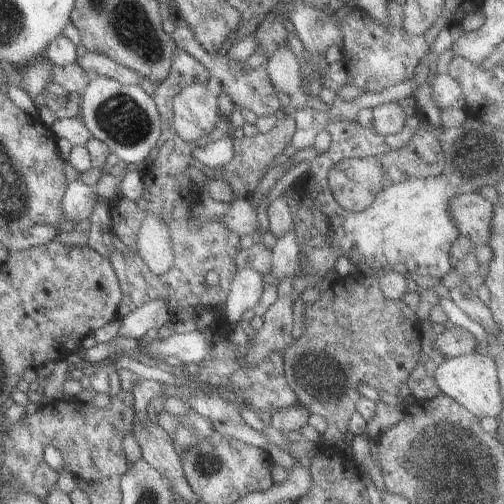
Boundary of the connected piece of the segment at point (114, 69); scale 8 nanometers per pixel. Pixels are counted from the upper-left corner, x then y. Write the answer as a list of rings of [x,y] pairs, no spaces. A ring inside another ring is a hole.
[[[86,51],[86,54],[76,59],[75,63],[80,68],[83,68],[90,78],[105,76],[129,85],[139,85],[140,80],[144,79],[144,76],[140,76],[138,72],[134,72],[134,70],[130,70],[125,66],[120,66],[117,62],[110,60],[108,56],[97,52]]]

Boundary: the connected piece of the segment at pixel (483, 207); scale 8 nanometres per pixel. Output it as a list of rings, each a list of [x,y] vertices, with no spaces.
[[[466,192],[450,200],[448,208],[456,228],[475,244],[488,243],[492,234],[494,205],[478,192]]]

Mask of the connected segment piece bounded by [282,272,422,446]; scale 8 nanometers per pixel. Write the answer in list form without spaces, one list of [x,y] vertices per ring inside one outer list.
[[[356,272],[347,278],[336,278],[330,287],[314,302],[305,302],[302,334],[286,348],[283,371],[286,382],[296,393],[297,404],[311,414],[325,418],[328,428],[321,434],[322,445],[336,446],[345,438],[348,423],[356,412],[356,400],[362,396],[358,384],[367,384],[374,390],[397,394],[399,387],[408,380],[420,360],[420,320],[404,300],[386,298],[380,290],[378,277]]]

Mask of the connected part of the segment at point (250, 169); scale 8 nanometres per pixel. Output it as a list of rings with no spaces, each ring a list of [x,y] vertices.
[[[287,114],[283,117],[277,119],[274,128],[271,128],[269,131],[259,132],[255,136],[244,136],[233,140],[232,160],[228,164],[220,167],[218,171],[222,177],[220,180],[224,180],[230,184],[234,192],[234,198],[246,198],[254,194],[254,190],[256,190],[264,174],[266,174],[274,163],[280,160],[280,155],[289,144],[294,130],[296,130],[296,119],[294,115],[290,116],[290,114]]]

